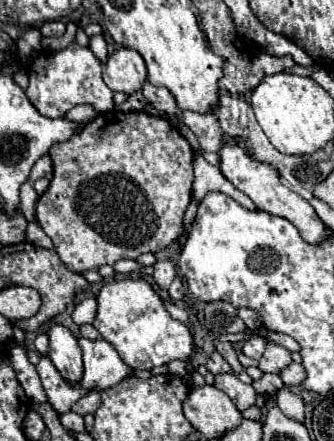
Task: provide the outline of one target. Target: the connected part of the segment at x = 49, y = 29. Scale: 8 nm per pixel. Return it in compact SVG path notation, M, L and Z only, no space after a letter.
M61 20L45 22L45 24L41 26L41 34L43 34L43 36L63 36L63 34L65 34L65 22L61 22Z

